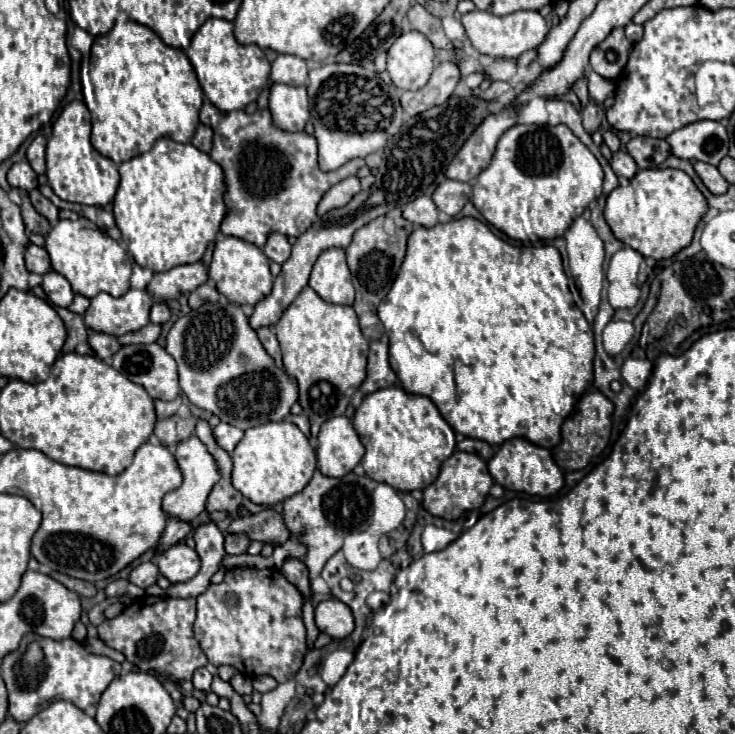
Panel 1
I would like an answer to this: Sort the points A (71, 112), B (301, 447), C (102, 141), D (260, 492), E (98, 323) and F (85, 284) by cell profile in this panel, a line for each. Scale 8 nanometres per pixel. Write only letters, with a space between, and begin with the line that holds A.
A
B D
C
E
F

